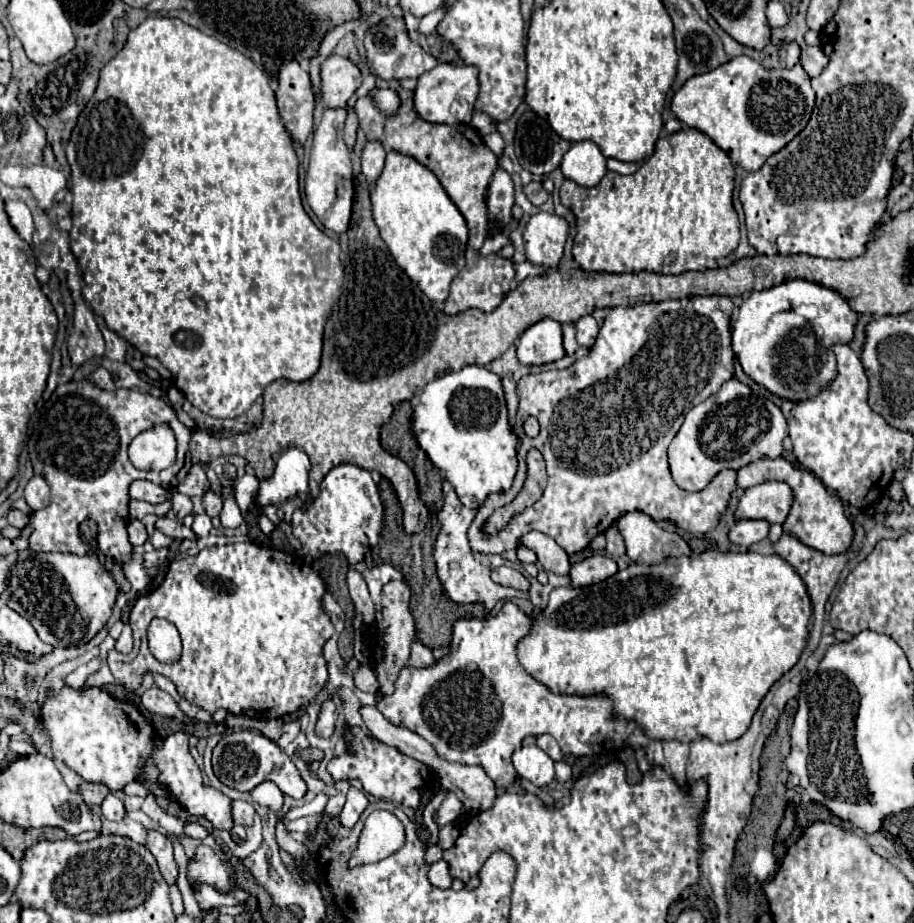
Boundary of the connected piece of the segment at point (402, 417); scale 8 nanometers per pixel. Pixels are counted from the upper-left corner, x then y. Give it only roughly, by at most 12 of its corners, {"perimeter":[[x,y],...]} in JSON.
{"perimeter":[[402,402],[382,426],[380,444],[426,486],[426,458],[412,436],[412,406]]}

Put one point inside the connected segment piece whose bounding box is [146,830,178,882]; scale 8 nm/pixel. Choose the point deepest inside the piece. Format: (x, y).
(158, 844)

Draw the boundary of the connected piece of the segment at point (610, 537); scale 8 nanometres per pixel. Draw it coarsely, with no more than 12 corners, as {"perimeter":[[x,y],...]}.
{"perimeter":[[616,524],[606,530],[606,552],[626,554],[626,546]]}

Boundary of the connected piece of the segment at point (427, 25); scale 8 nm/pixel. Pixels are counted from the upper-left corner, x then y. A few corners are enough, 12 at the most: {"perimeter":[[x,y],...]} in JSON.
{"perimeter":[[444,8],[426,14],[418,32],[432,34],[444,16]]}

